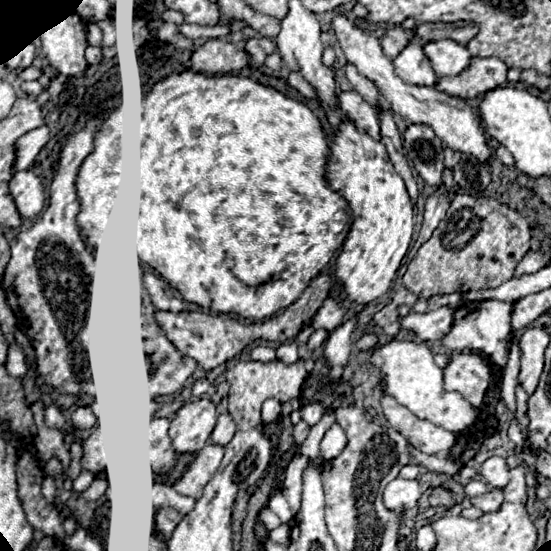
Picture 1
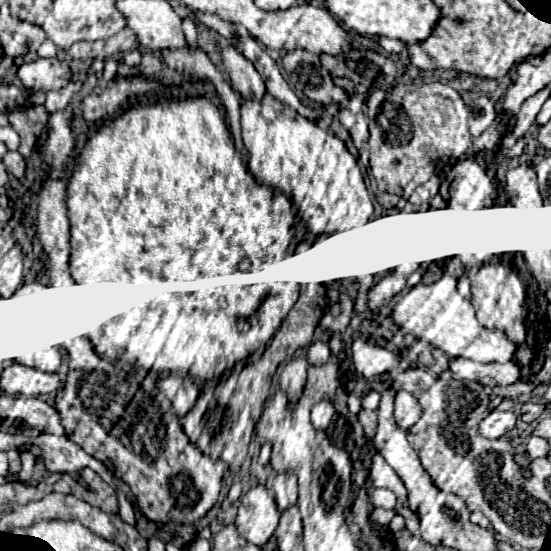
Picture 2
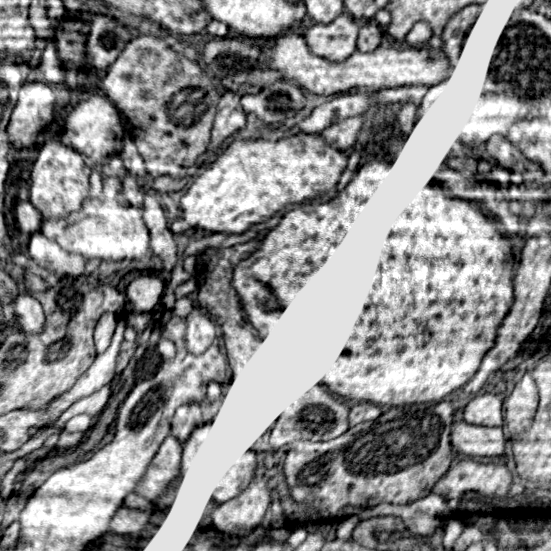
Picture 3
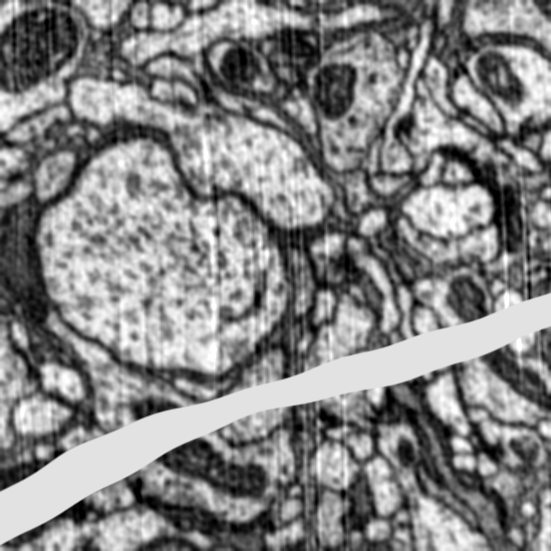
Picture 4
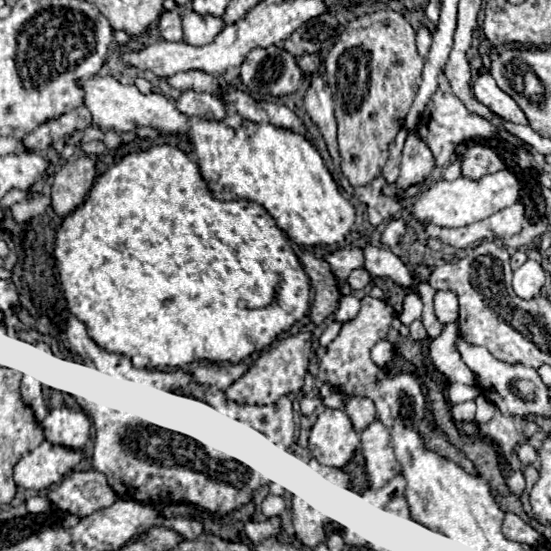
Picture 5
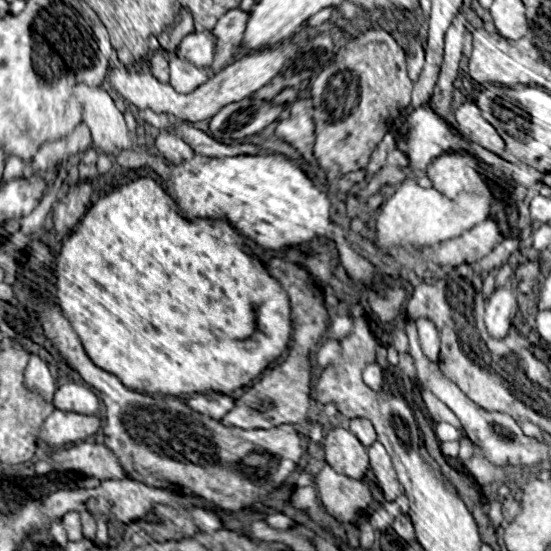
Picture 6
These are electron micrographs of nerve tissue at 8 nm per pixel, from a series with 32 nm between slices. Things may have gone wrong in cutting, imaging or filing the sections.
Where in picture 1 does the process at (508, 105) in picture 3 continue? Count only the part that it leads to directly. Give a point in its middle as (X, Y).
(300, 48)

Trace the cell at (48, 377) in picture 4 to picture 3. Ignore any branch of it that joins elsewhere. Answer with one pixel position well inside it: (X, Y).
(485, 410)

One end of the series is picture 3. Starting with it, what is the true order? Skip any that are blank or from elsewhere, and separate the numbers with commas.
3, 2, 6, 1, 5, 4

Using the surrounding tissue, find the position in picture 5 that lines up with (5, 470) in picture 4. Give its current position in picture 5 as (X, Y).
(1, 520)

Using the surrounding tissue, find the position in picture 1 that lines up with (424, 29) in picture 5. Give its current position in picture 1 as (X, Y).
(536, 259)

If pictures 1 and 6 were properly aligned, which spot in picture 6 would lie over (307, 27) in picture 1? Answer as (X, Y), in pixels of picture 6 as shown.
(103, 106)

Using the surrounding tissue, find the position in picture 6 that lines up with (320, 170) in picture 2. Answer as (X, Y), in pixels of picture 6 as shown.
(253, 190)

